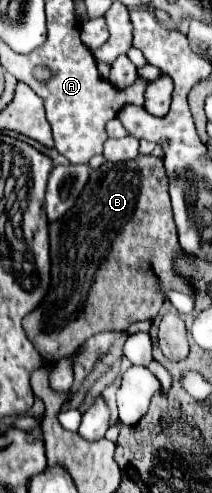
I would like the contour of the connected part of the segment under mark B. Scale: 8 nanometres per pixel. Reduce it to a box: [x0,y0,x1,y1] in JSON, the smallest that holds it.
[22,154,196,360]

